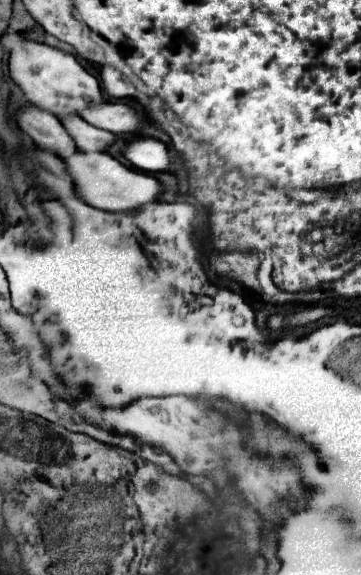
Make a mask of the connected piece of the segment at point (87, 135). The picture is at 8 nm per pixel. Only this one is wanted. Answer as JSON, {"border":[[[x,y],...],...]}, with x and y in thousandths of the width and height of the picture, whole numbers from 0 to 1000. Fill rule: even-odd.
{"border":[[[177,203],[177,210],[166,214],[177,217],[177,224],[188,224],[188,231],[199,231],[199,242],[211,245],[222,263],[294,263],[294,256],[321,249],[321,235],[244,217],[227,203]]]}

